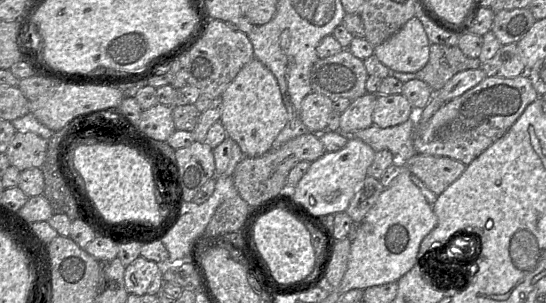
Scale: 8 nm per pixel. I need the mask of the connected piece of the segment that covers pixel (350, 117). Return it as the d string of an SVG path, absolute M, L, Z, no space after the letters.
M365 93L352 100L348 108L340 115L339 132L351 135L358 130L370 127L373 124L375 101L376 94L373 93Z

